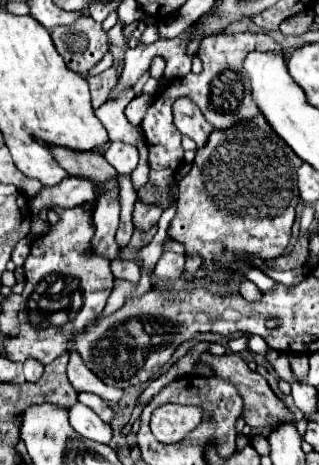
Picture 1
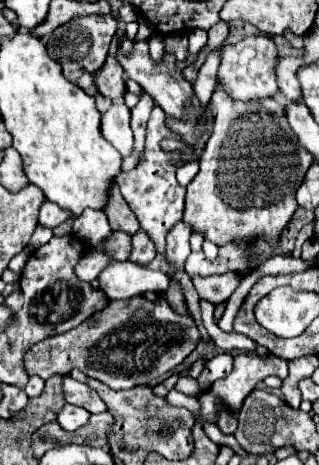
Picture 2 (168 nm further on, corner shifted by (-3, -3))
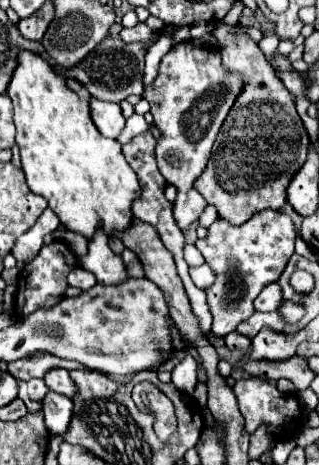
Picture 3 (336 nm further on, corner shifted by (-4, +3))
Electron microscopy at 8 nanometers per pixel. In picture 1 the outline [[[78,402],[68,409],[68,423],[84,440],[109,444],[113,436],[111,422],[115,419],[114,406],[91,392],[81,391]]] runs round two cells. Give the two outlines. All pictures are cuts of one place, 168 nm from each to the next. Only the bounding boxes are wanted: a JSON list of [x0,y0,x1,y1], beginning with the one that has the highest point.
[[77,391,117,423],[67,402,113,444]]

